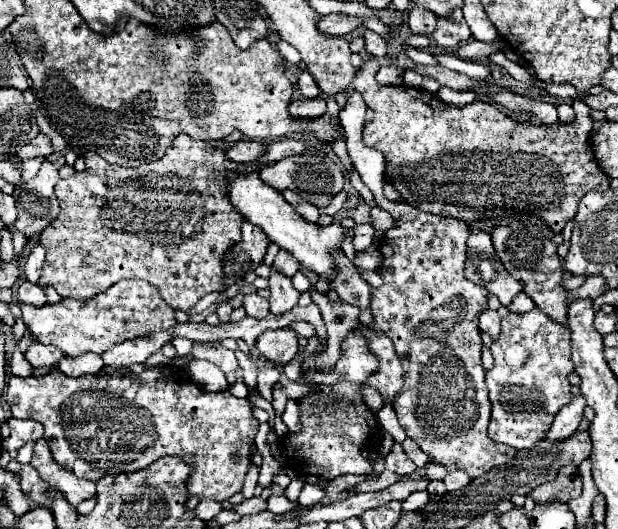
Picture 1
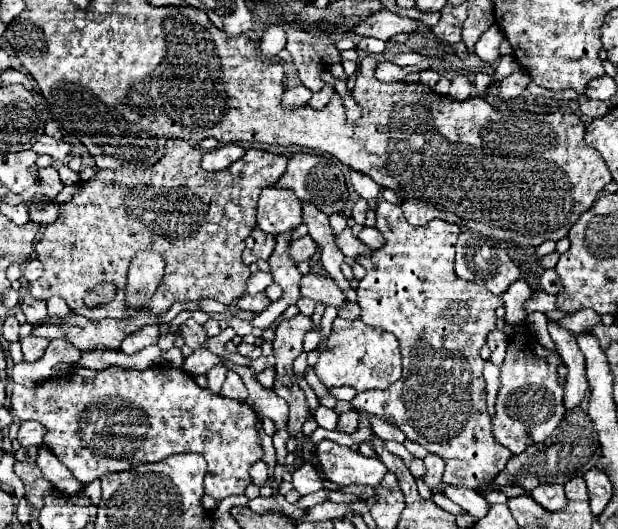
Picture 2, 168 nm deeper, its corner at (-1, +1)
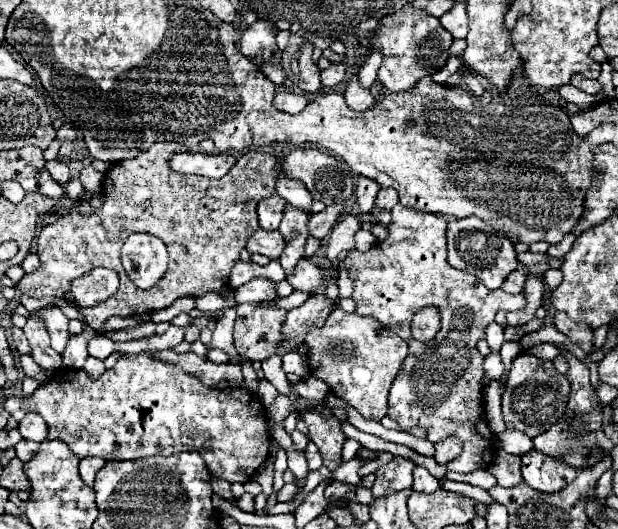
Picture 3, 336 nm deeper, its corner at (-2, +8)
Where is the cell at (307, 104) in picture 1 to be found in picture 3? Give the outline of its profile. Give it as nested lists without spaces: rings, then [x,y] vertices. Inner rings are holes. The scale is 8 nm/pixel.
[[[335,62],[335,64],[331,64],[331,68],[321,72],[321,84],[325,88],[337,86],[343,78],[345,78],[345,64],[343,62]]]

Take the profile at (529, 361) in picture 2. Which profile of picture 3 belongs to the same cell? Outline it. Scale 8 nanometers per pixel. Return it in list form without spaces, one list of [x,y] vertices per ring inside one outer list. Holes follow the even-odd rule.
[[[521,352],[519,356],[513,358],[513,364],[507,376],[507,388],[503,392],[503,420],[507,428],[521,430],[529,438],[535,438],[537,434],[545,432],[563,416],[567,408],[569,392],[571,392],[569,380],[555,370],[553,362]]]

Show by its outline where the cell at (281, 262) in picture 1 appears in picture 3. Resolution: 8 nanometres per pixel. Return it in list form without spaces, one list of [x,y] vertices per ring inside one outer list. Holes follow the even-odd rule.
[[[333,204],[327,206],[323,212],[319,214],[311,214],[307,220],[307,228],[309,228],[309,236],[313,238],[325,238],[329,234],[329,230],[335,226],[339,214],[343,212],[343,204]]]

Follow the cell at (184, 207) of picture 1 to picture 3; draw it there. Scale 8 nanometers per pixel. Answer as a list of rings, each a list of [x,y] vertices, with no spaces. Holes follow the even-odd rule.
[[[155,142],[145,154],[111,164],[103,178],[101,194],[105,200],[99,210],[91,210],[91,202],[83,202],[41,230],[37,240],[41,266],[19,280],[21,292],[31,298],[59,296],[71,300],[71,282],[75,278],[81,278],[95,266],[117,270],[121,276],[117,294],[93,308],[83,308],[73,302],[95,330],[111,316],[155,312],[171,306],[173,300],[181,296],[197,298],[207,292],[223,294],[229,284],[231,268],[239,262],[239,254],[245,248],[247,238],[259,228],[259,200],[275,194],[275,166],[279,164],[279,158],[257,150],[247,152],[237,158],[227,176],[215,180],[175,172],[169,166],[169,160],[179,152],[187,152],[187,146],[177,142]],[[133,232],[153,234],[161,238],[169,250],[169,268],[159,284],[149,290],[139,290],[119,262],[121,246]]]

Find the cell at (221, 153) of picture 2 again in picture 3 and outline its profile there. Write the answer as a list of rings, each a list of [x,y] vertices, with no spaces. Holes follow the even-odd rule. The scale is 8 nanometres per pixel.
[[[185,152],[173,156],[173,170],[185,174],[203,174],[208,178],[222,178],[235,164],[236,158],[232,155],[201,154],[201,152]]]

